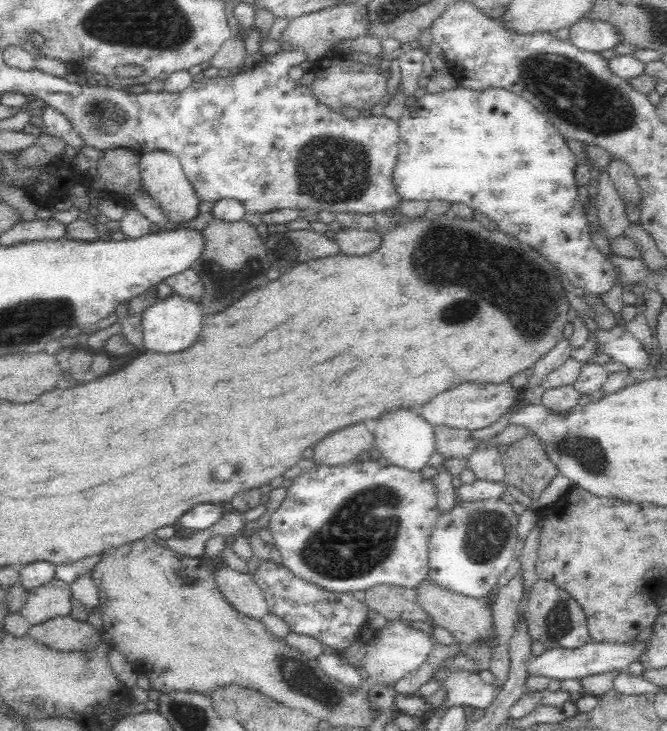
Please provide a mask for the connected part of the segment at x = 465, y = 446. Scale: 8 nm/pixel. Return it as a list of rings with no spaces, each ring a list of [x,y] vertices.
[[[445,424],[433,426],[435,434],[435,452],[447,458],[470,457],[479,446],[479,442],[472,439],[470,431],[460,428],[450,428]]]

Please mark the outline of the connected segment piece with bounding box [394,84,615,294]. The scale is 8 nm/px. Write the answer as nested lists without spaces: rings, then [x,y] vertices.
[[[458,85],[457,88],[451,90],[444,90],[443,92],[436,92],[433,94],[424,94],[421,98],[416,99],[414,106],[410,108],[404,108],[401,117],[398,121],[398,134],[401,136],[401,142],[399,145],[399,155],[397,158],[398,164],[394,168],[394,185],[398,186],[398,191],[402,194],[404,201],[428,201],[439,202],[446,207],[452,203],[463,203],[470,207],[472,210],[476,210],[478,213],[484,214],[494,220],[502,230],[506,232],[508,236],[516,238],[516,241],[520,244],[524,244],[532,250],[536,250],[536,253],[546,258],[560,274],[564,275],[564,278],[568,279],[574,286],[582,288],[587,292],[596,294],[607,293],[612,287],[612,282],[615,276],[614,267],[612,263],[608,261],[593,244],[591,239],[590,230],[587,227],[587,220],[585,212],[583,211],[583,204],[578,199],[578,180],[577,180],[577,168],[583,160],[581,156],[576,156],[572,153],[572,150],[568,148],[566,144],[566,138],[561,135],[561,132],[557,127],[549,121],[549,117],[545,113],[540,112],[529,100],[526,100],[524,96],[520,96],[516,92],[512,92],[508,88],[466,88],[462,85]]]

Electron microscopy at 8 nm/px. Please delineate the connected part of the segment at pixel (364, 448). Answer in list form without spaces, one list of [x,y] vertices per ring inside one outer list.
[[[352,424],[348,428],[336,430],[322,438],[314,448],[313,461],[316,465],[336,466],[350,463],[358,456],[367,456],[374,448],[374,435],[368,431],[366,424]]]

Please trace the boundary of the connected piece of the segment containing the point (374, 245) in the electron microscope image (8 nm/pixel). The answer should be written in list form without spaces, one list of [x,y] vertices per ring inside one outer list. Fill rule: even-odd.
[[[351,227],[342,229],[332,236],[342,255],[348,257],[367,255],[378,250],[384,242],[383,233],[378,234],[375,231],[357,230]]]

